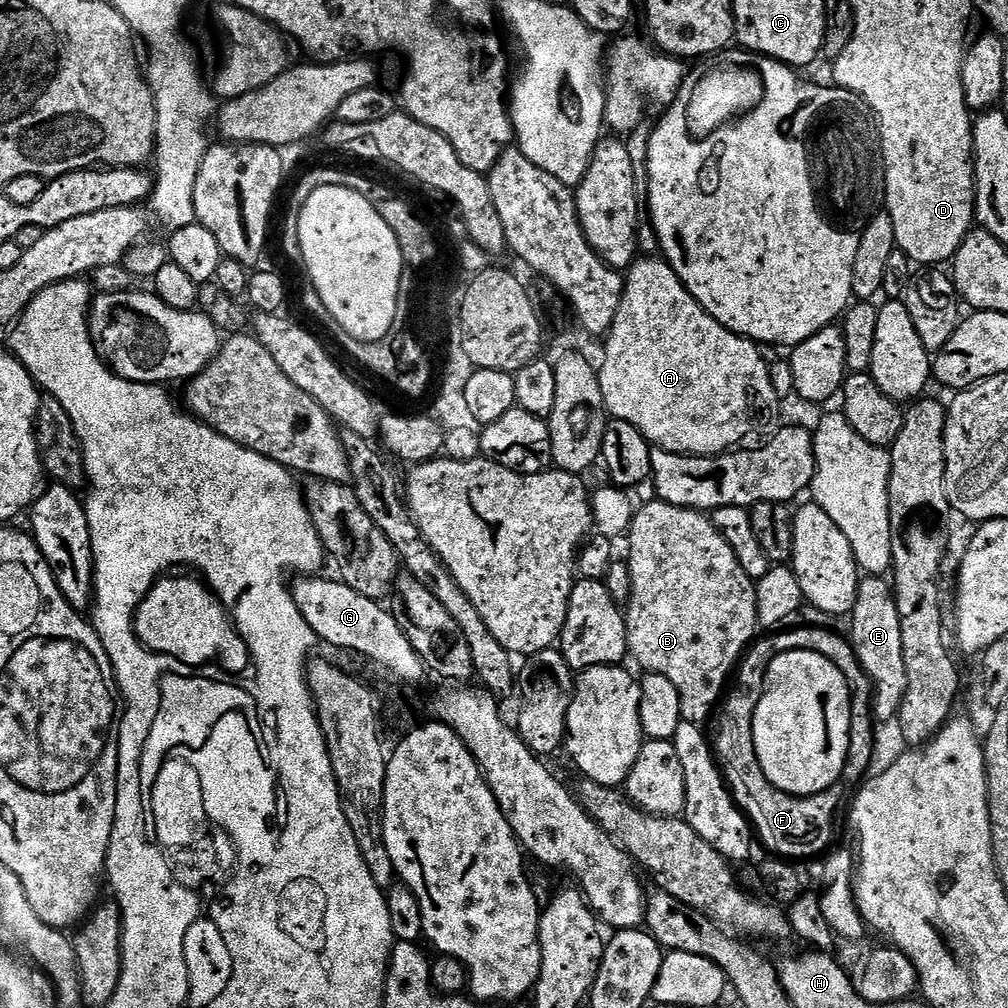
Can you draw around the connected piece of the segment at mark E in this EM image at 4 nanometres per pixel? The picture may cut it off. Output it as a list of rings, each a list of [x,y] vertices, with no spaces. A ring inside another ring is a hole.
[[[865,575],[858,586],[850,613],[850,643],[874,689],[874,716],[877,721],[897,719],[906,694],[906,662],[902,662],[902,622],[898,618],[896,593],[889,581]]]

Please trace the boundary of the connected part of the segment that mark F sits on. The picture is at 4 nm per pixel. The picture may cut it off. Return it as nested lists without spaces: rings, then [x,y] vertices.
[[[736,724],[715,725],[714,755],[726,777],[732,799],[740,805],[748,817],[755,835],[764,844],[776,848],[775,855],[816,856],[832,840],[832,819],[840,808],[840,796],[836,790],[816,790],[811,794],[780,792],[767,780],[754,750],[754,724],[748,724],[748,740],[744,732],[736,732]]]

